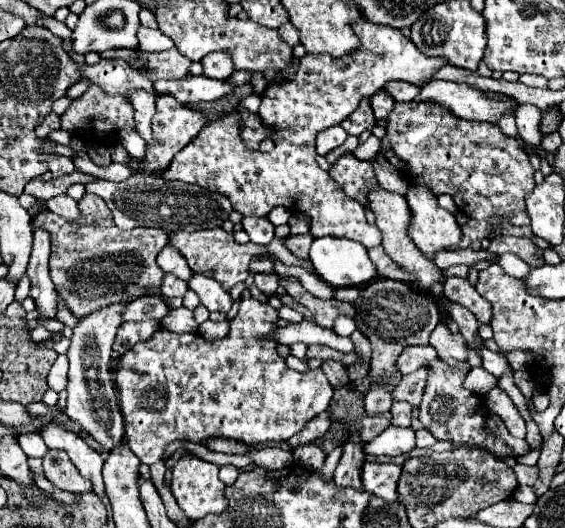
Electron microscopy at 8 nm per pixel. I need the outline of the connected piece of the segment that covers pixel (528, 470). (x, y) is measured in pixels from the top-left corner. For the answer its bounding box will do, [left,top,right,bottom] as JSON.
[512,462,540,486]

